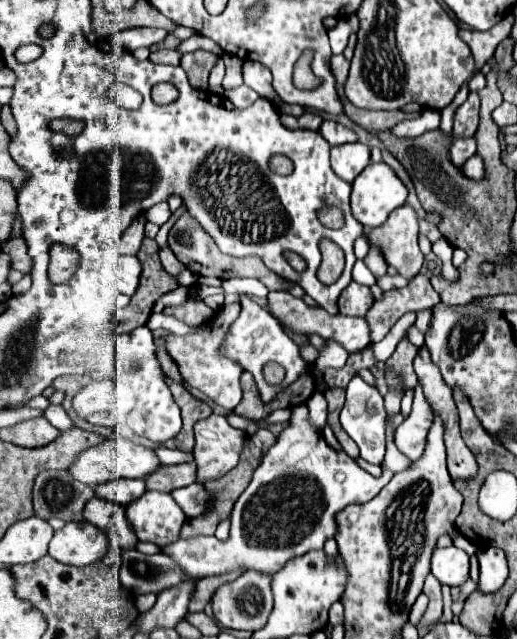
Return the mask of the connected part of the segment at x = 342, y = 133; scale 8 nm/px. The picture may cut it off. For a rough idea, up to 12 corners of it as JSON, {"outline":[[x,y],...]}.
{"outline":[[325,120],[319,134],[331,144],[355,142],[349,128]]}

